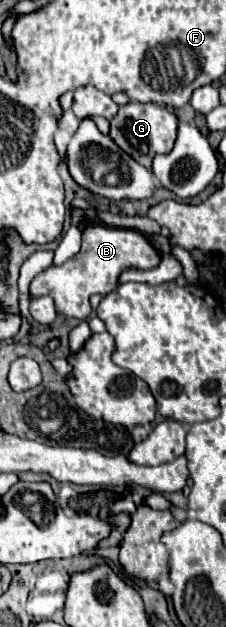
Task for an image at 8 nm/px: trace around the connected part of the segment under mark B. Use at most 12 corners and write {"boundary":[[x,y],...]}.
{"boundary":[[90,223],[82,249],[38,273],[30,299],[50,295],[86,319],[90,295],[116,289],[124,269],[160,255],[134,229]]}

